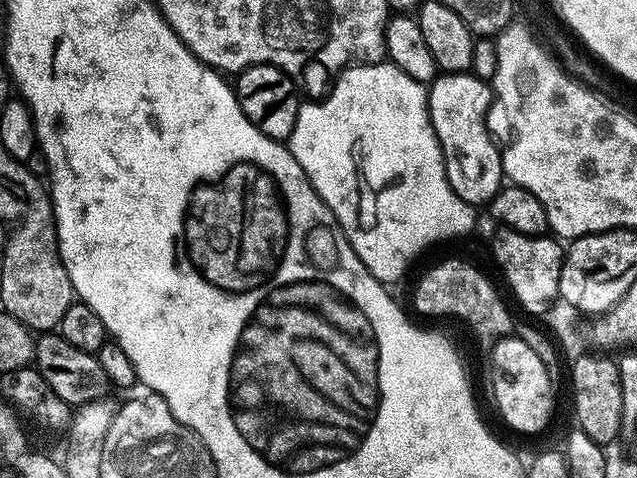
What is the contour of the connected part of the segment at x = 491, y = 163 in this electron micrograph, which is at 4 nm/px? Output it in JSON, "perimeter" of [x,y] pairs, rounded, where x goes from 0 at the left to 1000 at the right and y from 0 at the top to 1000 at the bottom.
{"perimeter":[[[739,151],[692,153],[678,165],[670,190],[675,251],[688,285],[706,393],[719,402],[727,423],[758,433],[771,423],[793,379],[788,314],[783,303],[779,308],[765,264],[766,228],[776,222],[774,182]]]}

